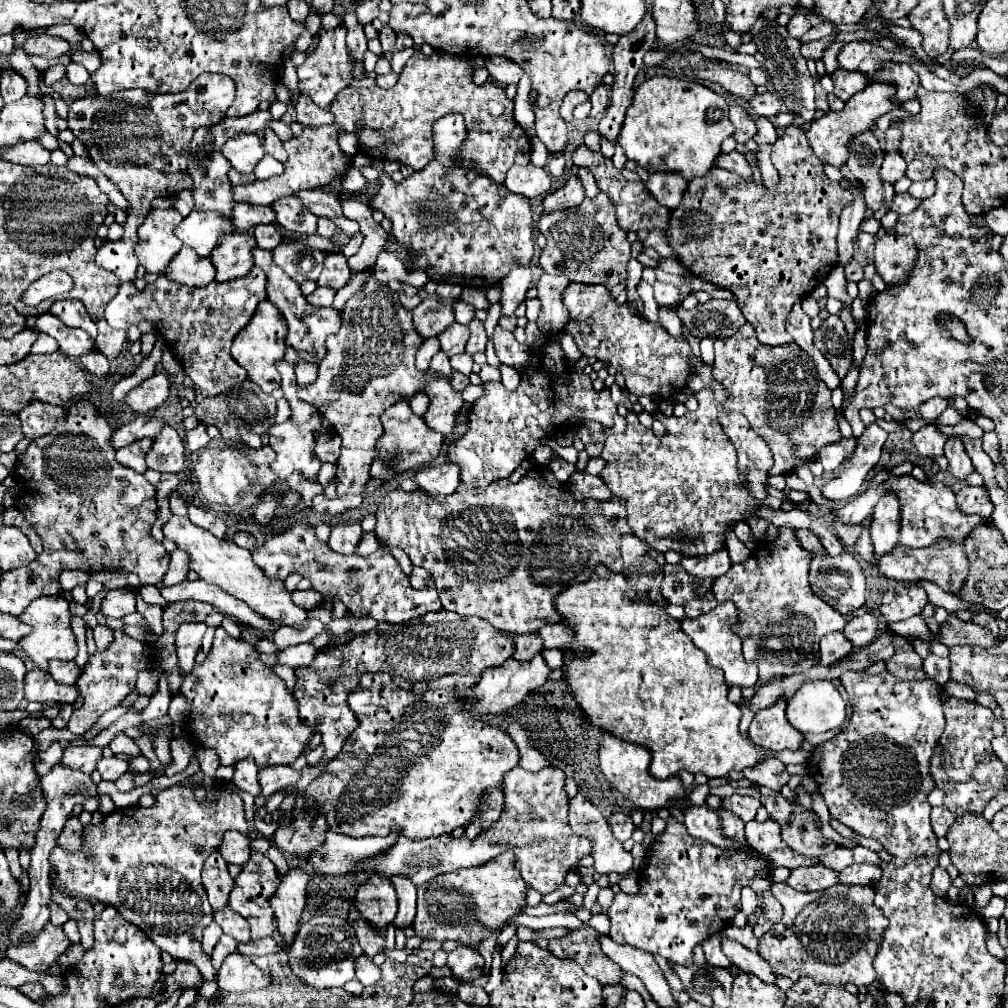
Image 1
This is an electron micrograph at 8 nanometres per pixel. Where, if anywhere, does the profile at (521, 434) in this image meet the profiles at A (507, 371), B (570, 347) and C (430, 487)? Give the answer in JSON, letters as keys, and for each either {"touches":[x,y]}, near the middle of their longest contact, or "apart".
{"A":{"touches":[518,384]},"B":{"touches":[564,351]},"C":{"touches":[459,470]}}

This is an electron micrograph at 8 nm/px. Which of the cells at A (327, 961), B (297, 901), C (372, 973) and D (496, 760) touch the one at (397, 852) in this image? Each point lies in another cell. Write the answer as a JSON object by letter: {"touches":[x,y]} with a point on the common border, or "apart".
{"A":"apart","B":"apart","C":"apart","D":{"touches":[423,838]}}

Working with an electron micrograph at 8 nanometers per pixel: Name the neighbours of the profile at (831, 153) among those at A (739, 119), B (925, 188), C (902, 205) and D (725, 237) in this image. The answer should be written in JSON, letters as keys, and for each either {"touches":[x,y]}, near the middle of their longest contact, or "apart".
{"A":"apart","B":"apart","C":"apart","D":{"touches":[811,149]}}

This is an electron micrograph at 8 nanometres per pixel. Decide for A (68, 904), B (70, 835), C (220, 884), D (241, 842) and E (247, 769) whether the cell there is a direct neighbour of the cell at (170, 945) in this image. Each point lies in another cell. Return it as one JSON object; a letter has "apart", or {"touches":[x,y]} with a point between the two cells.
{"A":{"touches":[72,895]},"B":{"touches":[75,851]},"C":{"touches":[202,882]},"D":{"touches":[230,830]},"E":{"touches":[235,785]}}

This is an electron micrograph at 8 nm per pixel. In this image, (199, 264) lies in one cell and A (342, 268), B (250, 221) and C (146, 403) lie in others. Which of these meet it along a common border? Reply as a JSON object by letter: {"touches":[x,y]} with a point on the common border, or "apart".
{"A":"apart","B":"apart","C":"apart"}

